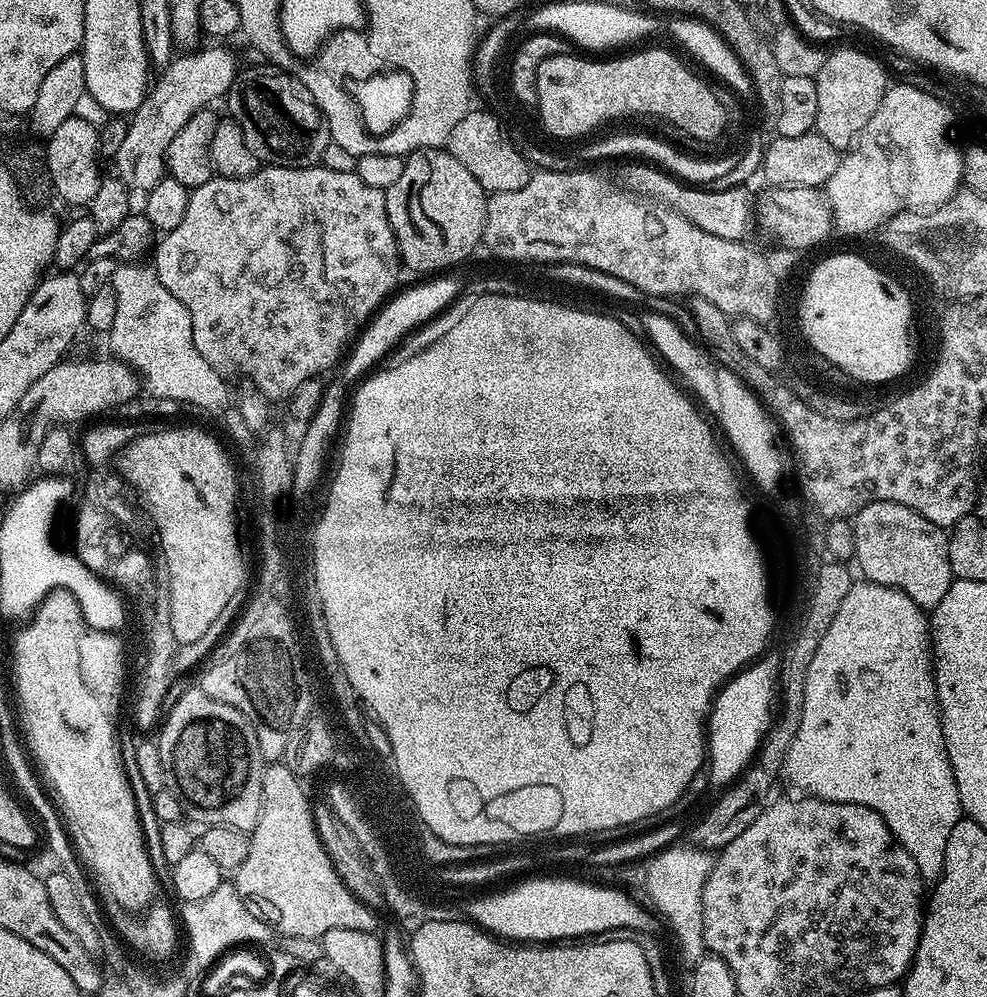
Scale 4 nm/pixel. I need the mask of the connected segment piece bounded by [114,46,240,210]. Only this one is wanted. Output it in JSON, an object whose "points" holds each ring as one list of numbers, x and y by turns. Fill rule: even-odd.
{"points":[[220,46,202,49,173,57,161,71,162,78,149,87,143,102,129,119,125,141,114,161,114,170,128,188,133,210,144,208,146,196,165,175,167,152,175,135,194,114,209,107,212,100,225,97,236,80,240,65,228,49]]}

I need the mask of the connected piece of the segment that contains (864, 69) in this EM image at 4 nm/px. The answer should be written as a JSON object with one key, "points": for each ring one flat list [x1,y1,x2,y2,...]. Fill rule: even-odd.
{"points":[[840,48,832,53,829,51,814,79,818,86,815,131,826,138,830,146,841,150,851,149,857,143,860,132,874,118,884,93,890,87,890,79,874,57,856,48]]}

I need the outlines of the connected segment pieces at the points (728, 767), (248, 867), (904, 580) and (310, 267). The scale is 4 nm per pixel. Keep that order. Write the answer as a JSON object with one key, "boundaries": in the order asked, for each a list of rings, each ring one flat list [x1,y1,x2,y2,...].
{"boundaries":[[[767,653,731,677,717,693,709,713,706,746,711,787,725,788,747,768,759,751,760,741,771,727,772,704,779,687,781,655]],[[272,762,265,767,260,817,250,833,246,862,242,862,242,866,234,873,236,888,245,900,268,908,262,912,263,919,267,920,281,937,322,938,330,930,376,932,377,913,366,907,361,900,355,900,347,886,338,878,318,838,316,824,312,820,312,804,300,783,301,777,287,763,284,765,284,762]],[[889,500,867,504,856,513,852,529,856,547,854,564,858,572,860,567,864,575,861,577,867,583,897,588,925,610,934,609,942,602,954,579,945,529,922,518,922,514]],[[269,164,267,166,257,167,256,171,250,173,248,176,222,176,216,174,202,186,191,189,188,193,186,215,182,217,182,222,178,222,178,226,174,226,174,230,163,233,163,235,159,237,158,243,155,245,154,257,156,256,156,261,154,261,154,267,158,274,158,278,162,282,162,286,166,286,166,290,170,290,170,294,174,294,174,298,178,298,178,302,182,302,182,306,186,306,186,310,190,314,192,337,194,338,194,346,198,350,198,354,202,354,202,358,206,358,206,362,210,362,213,368,219,370,221,373,229,374,228,372,241,372,241,374,248,379,245,381,247,381,251,387,255,388,257,392,272,402,275,402,275,400,282,400,282,402,287,401,304,382,319,377,322,374,319,372,324,372,327,368,334,367,336,359,338,359,338,364,342,353,349,347,353,337,365,327,366,322,372,319,377,309,379,309,398,288,396,283,400,280,400,272,402,273,402,257,400,255,400,247,396,241,396,235,390,226,390,218,386,214,386,202,384,201,384,198,385,193,381,191,381,189,375,188,374,186,366,186,366,182,362,182,362,178,358,178,356,171,342,174,339,170,326,170,323,166,287,168,286,166]]]}

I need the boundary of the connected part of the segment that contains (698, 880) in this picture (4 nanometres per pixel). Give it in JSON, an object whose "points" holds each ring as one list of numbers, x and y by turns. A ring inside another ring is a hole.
{"points":[[695,846,678,847,666,847,647,861,648,873,644,888,652,899,651,907,659,913,665,925,668,923,672,927,672,932,680,943,681,954,689,962,695,962,703,960,706,955,702,922,702,890,706,886,706,878,712,872,714,860,705,849]]}

